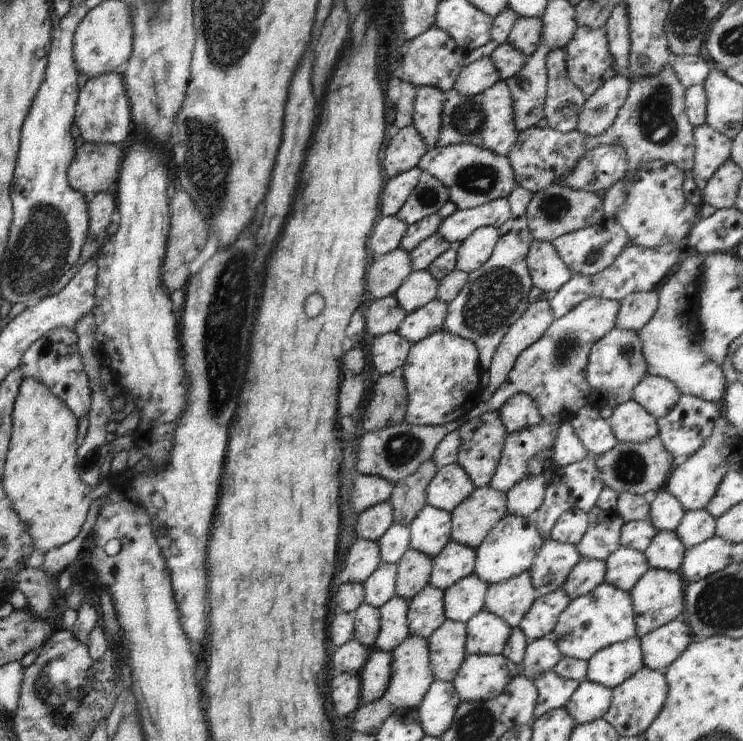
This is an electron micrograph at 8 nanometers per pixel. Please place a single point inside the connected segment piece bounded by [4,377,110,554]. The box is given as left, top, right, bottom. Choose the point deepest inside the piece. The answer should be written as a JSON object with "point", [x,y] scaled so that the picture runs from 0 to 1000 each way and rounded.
{"point":[54,645]}

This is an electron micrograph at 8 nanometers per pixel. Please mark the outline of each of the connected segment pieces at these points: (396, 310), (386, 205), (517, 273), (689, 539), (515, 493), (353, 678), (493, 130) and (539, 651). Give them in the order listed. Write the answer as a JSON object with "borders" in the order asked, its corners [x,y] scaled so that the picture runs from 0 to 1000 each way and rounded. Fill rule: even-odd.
{"borders":[[[[528,398],[503,405],[503,409],[491,420],[491,440],[495,449],[506,456],[524,448],[534,448],[546,425]]],[[[557,225],[520,246],[515,251],[514,267],[511,267],[511,273],[514,273],[511,275],[511,289],[515,293],[536,289],[538,281],[552,267],[555,256],[560,254],[568,233],[565,225]]],[[[694,251],[682,266],[688,278],[686,294],[670,309],[670,327],[665,332],[662,345],[649,359],[630,371],[620,395],[603,409],[603,424],[598,432],[595,447],[638,462],[643,467],[646,499],[654,503],[659,497],[668,468],[684,448],[685,440],[705,421],[713,409],[711,395],[717,381],[711,367],[708,344],[717,325],[711,308],[709,278],[720,260]]],[[[950,688],[923,691],[908,715],[921,740],[931,740],[964,722],[964,700]]],[[[721,641],[699,650],[681,665],[681,695],[715,699],[729,683],[739,646]]],[[[458,908],[444,920],[444,942],[450,947],[450,958],[460,970],[471,968],[480,953],[487,950],[485,939],[486,916],[479,908]]],[[[670,108],[665,116],[641,130],[619,127],[612,119],[599,124],[599,130],[588,197],[635,194],[682,211],[699,178],[692,170],[689,128],[680,109]]],[[[739,858],[719,864],[708,874],[703,893],[707,908],[703,910],[716,912],[744,904],[748,896],[756,891],[756,887],[751,872]]]]}

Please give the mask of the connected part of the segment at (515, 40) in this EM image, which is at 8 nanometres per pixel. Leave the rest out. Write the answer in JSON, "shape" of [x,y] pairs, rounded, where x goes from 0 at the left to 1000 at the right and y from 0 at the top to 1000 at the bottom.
{"shape":[[[699,23],[681,57],[689,65],[700,67],[700,73],[713,76],[721,70],[723,59],[729,51],[729,38],[732,38],[732,32],[729,32],[728,24]]]}

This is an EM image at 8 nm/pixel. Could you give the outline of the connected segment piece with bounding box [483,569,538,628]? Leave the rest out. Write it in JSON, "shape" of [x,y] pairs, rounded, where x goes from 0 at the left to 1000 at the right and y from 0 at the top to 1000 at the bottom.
{"shape":[[[711,768],[681,785],[658,789],[650,822],[676,834],[686,848],[694,848],[723,806]]]}

